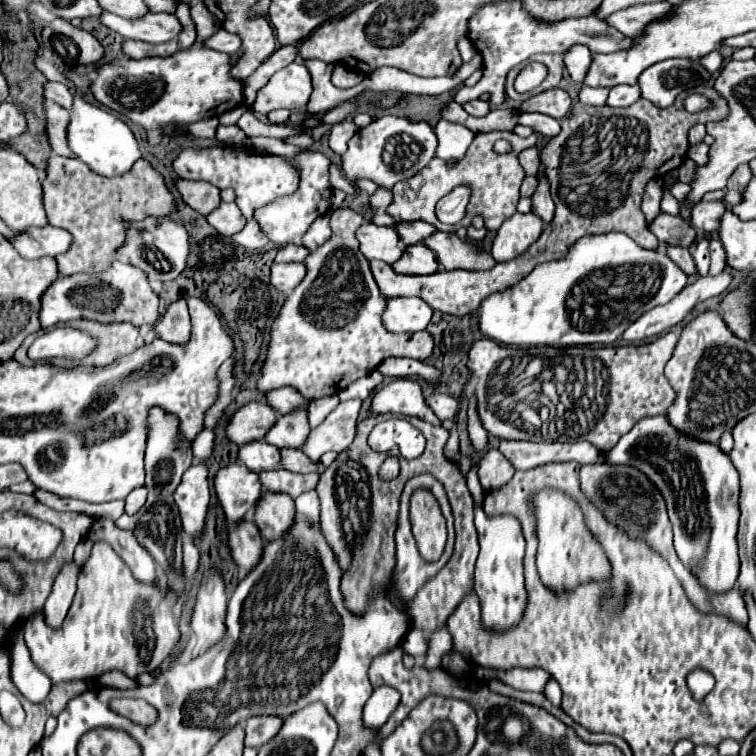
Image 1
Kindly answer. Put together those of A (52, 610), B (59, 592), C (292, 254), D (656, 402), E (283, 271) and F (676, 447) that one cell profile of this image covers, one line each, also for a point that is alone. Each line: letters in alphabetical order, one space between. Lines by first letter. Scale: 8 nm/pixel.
A B
C
D
E
F

